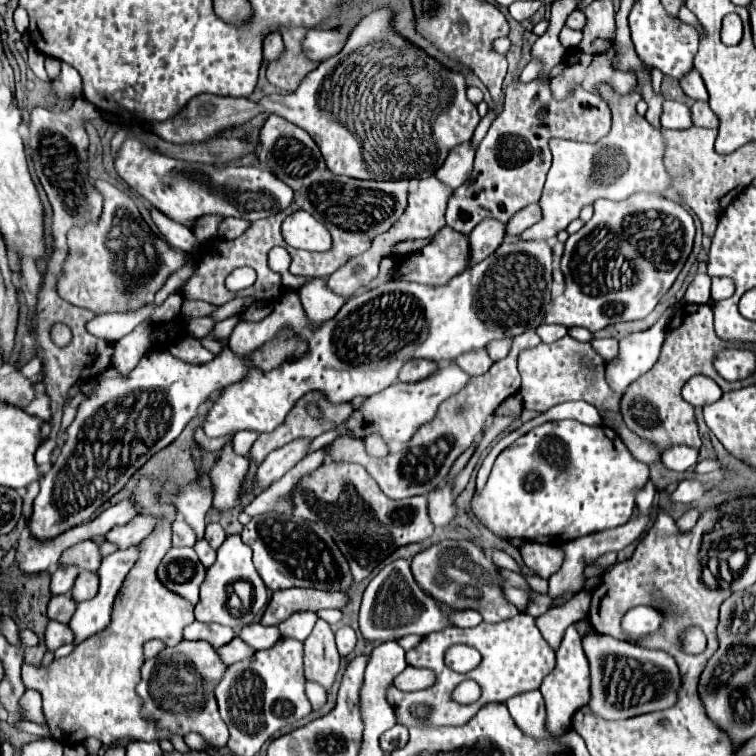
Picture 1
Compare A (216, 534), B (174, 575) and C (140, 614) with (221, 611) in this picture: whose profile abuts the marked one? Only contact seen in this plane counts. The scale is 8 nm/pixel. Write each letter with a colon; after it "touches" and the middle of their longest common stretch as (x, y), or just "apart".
A: touches (222, 543)
B: touches (200, 586)
C: touches (193, 613)

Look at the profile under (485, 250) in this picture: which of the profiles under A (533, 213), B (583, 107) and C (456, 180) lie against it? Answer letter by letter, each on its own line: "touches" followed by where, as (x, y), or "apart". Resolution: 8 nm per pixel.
A: touches (506, 231)
B: touches (484, 218)
C: apart

